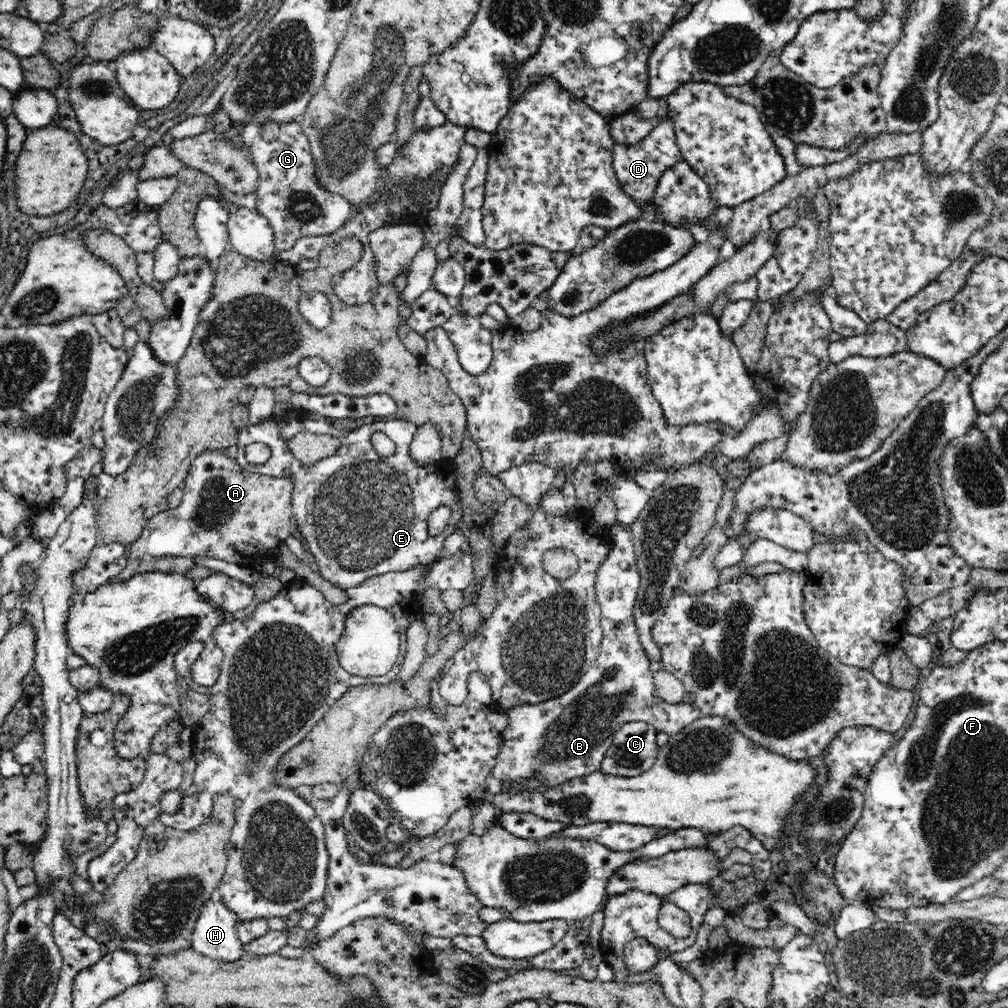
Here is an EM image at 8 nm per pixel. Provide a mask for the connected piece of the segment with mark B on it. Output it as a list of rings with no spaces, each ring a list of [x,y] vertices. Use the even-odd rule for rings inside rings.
[[[617,520],[609,528],[612,547],[606,560],[602,561],[596,571],[595,599],[601,608],[600,623],[603,630],[598,660],[595,660],[595,663],[572,688],[568,689],[568,692],[538,704],[521,704],[503,710],[509,722],[506,728],[499,732],[501,743],[498,760],[495,761],[491,772],[503,784],[505,794],[523,793],[524,787],[514,786],[524,786],[532,780],[538,780],[538,776],[539,780],[543,780],[547,786],[557,787],[567,780],[598,771],[606,750],[612,746],[616,731],[627,722],[648,722],[656,729],[656,732],[674,735],[680,733],[688,724],[703,717],[695,706],[690,706],[690,703],[680,701],[669,705],[658,696],[658,691],[655,690],[654,675],[649,667],[650,660],[639,642],[638,627],[634,622],[633,610],[641,576],[638,567],[635,566],[631,534],[625,530],[625,526]]]

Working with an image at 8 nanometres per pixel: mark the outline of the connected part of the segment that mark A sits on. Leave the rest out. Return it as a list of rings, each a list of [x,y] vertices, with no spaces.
[[[208,451],[205,454],[198,455],[196,459],[193,460],[189,471],[187,472],[187,477],[185,482],[182,484],[183,487],[183,500],[178,508],[174,510],[164,510],[160,514],[152,516],[149,523],[143,528],[142,534],[134,541],[130,546],[125,548],[124,557],[128,563],[138,560],[138,562],[152,562],[154,558],[160,558],[160,556],[178,556],[178,557],[192,557],[193,555],[206,555],[208,558],[213,556],[215,559],[222,560],[228,563],[236,563],[241,566],[248,566],[250,569],[254,569],[254,572],[259,572],[262,568],[262,563],[264,561],[273,561],[274,555],[277,555],[277,548],[284,543],[286,538],[290,536],[292,532],[292,504],[294,497],[294,485],[290,482],[290,479],[286,477],[273,477],[266,476],[260,473],[250,473],[246,471],[243,466],[232,458],[226,456],[225,453],[218,451]]]

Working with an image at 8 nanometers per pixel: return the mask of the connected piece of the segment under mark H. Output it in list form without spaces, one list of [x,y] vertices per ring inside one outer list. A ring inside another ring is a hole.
[[[213,896],[201,910],[190,948],[223,963],[236,962],[244,957],[237,922],[236,917],[222,904],[222,899]]]

